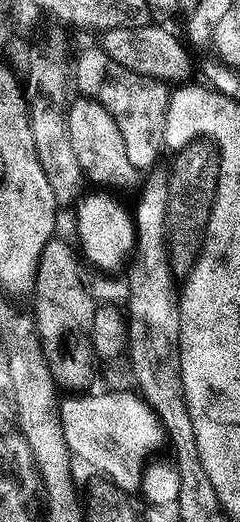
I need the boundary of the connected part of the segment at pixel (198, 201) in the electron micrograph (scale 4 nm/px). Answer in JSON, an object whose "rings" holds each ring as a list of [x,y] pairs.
{"rings":[[[196,136],[183,144],[168,173],[168,258],[172,263],[172,272],[180,279],[188,276],[200,253],[220,178],[215,168],[204,166],[204,161],[217,160],[218,146],[215,141],[207,136]]]}

